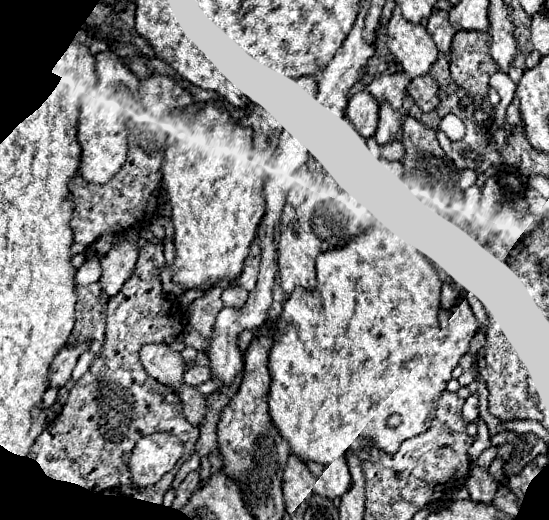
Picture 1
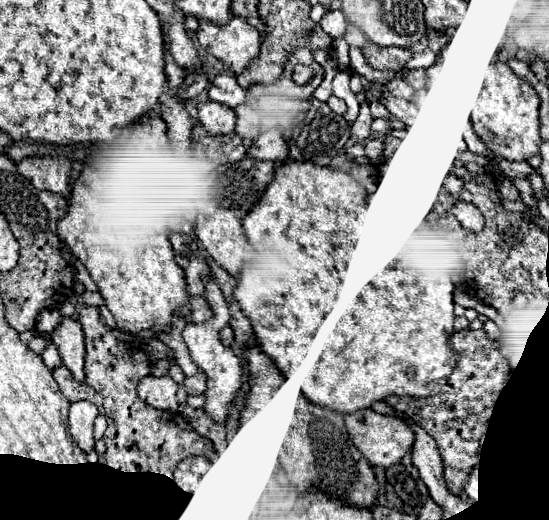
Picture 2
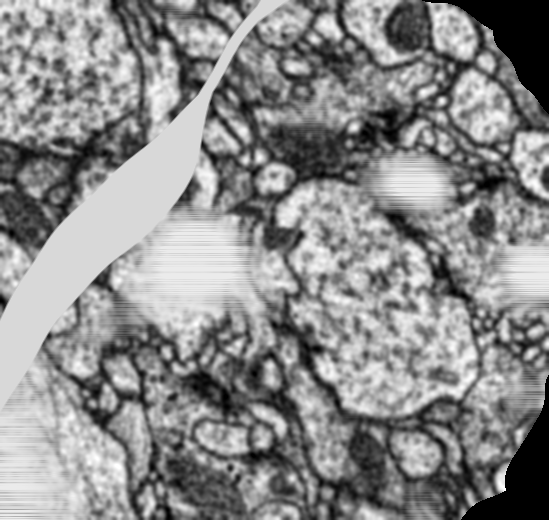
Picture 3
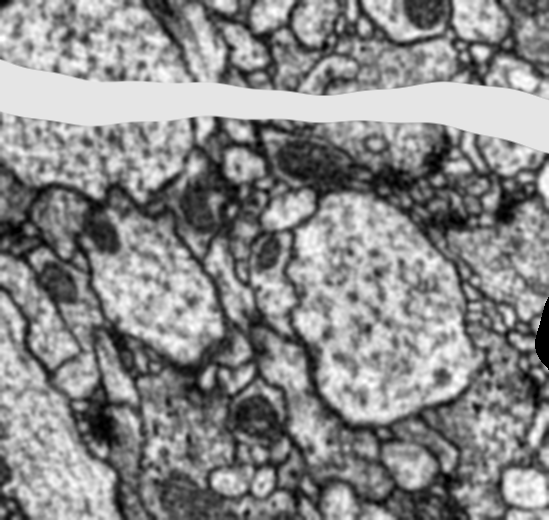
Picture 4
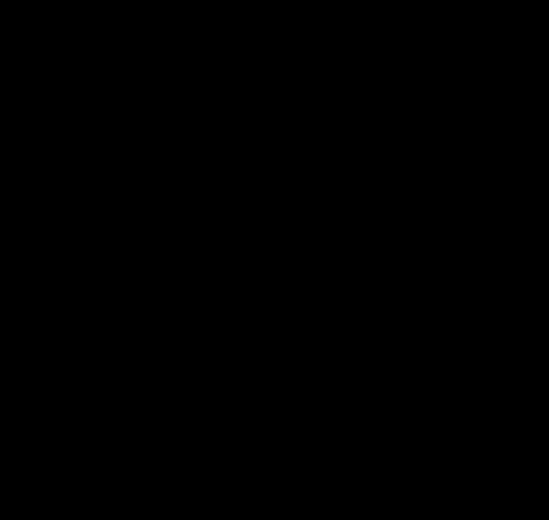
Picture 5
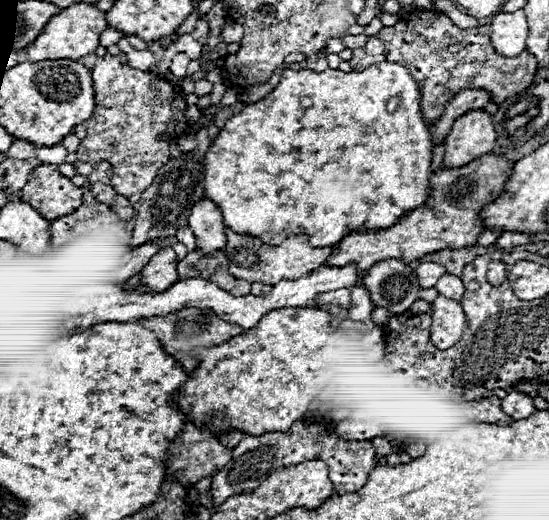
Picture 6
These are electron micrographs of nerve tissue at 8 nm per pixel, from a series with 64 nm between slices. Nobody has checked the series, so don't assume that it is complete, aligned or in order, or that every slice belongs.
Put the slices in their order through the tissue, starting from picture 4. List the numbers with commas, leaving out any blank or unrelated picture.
4, 6, 3, 1, 2

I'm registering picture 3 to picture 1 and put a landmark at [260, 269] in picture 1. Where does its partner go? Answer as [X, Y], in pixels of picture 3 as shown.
[247, 309]

